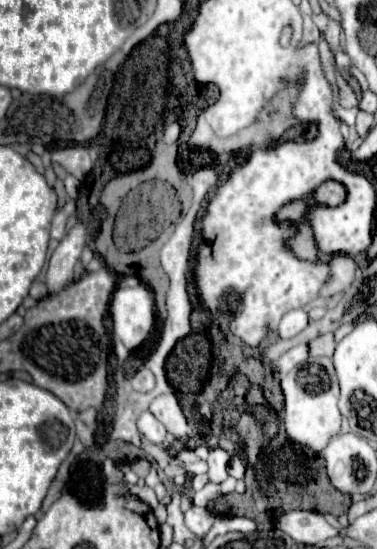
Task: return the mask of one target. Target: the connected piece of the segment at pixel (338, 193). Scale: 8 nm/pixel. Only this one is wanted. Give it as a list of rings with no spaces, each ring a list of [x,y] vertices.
[[[326,181],[316,189],[314,199],[318,203],[324,203],[324,205],[340,205],[346,199],[346,191],[344,191],[344,187],[340,183]]]

